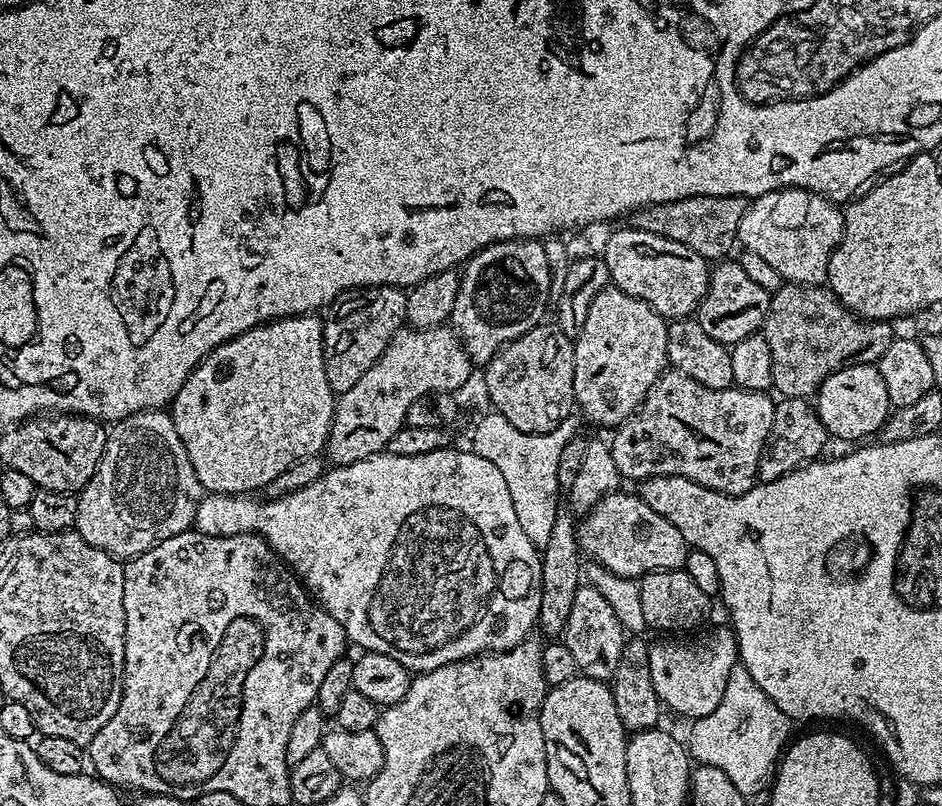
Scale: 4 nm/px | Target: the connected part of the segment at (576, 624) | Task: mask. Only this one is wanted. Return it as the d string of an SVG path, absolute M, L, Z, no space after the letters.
M581 586L574 594L574 606L570 606L570 618L562 637L570 654L574 654L577 673L591 680L611 681L618 670L618 658L622 658L625 639L626 630L622 622L618 622L618 614L614 614L610 602L606 602L596 588Z

